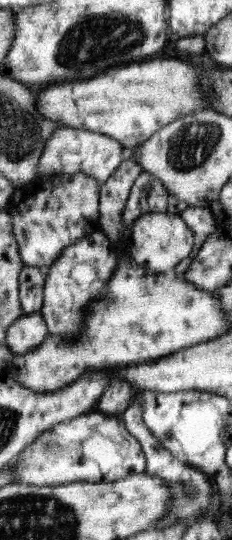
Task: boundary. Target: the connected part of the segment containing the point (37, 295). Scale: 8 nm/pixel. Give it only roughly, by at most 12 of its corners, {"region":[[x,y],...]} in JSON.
{"region":[[24,264],[19,299],[24,314],[38,313],[46,273]]}

